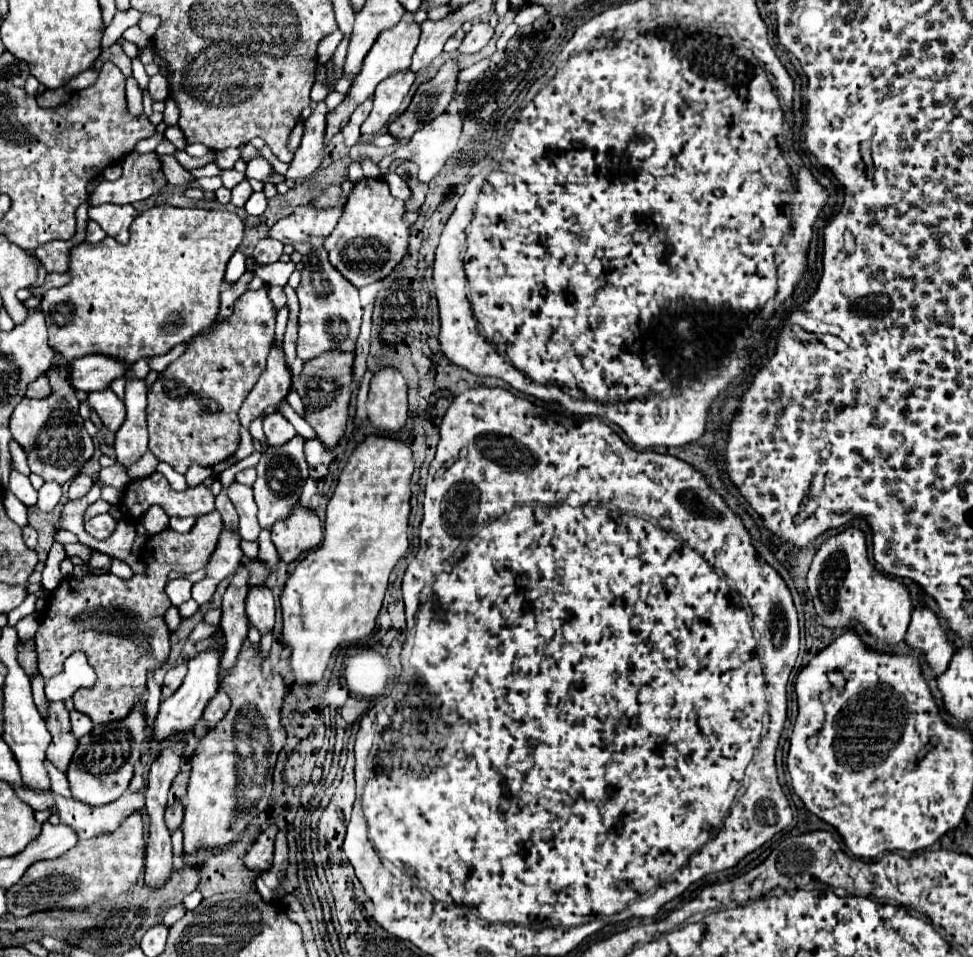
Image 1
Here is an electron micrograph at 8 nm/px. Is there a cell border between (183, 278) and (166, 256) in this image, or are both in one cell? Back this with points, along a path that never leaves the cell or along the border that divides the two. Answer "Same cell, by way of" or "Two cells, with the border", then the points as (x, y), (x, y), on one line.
Same cell, by way of (172, 275)

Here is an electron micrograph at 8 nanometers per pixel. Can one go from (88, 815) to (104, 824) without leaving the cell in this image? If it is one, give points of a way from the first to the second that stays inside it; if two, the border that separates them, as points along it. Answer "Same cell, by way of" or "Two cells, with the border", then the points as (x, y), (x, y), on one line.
Same cell, by way of (95, 822)

